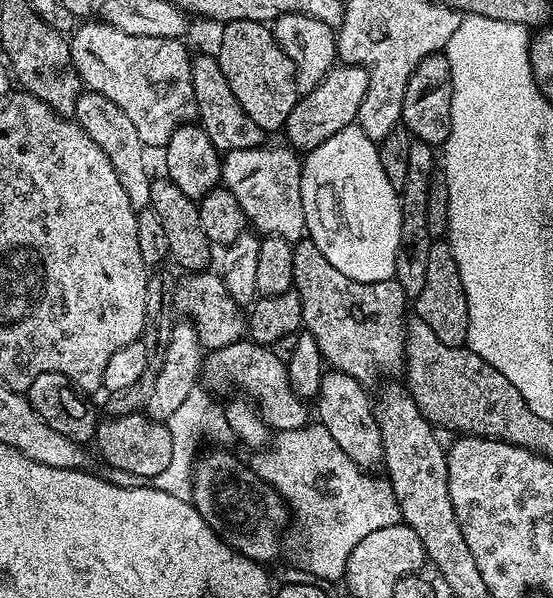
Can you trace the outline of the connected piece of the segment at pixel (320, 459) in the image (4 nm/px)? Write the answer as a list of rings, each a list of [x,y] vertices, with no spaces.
[[[318,422],[308,423],[297,430],[275,432],[269,447],[266,449],[267,472],[265,479],[267,485],[277,489],[280,496],[287,502],[290,515],[299,523],[299,560],[308,572],[308,577],[316,581],[344,579],[347,571],[347,559],[353,554],[353,548],[365,534],[373,534],[373,530],[388,528],[400,523],[397,498],[393,494],[391,485],[386,479],[379,480],[370,471],[364,470],[333,442],[329,430],[325,430]]]

